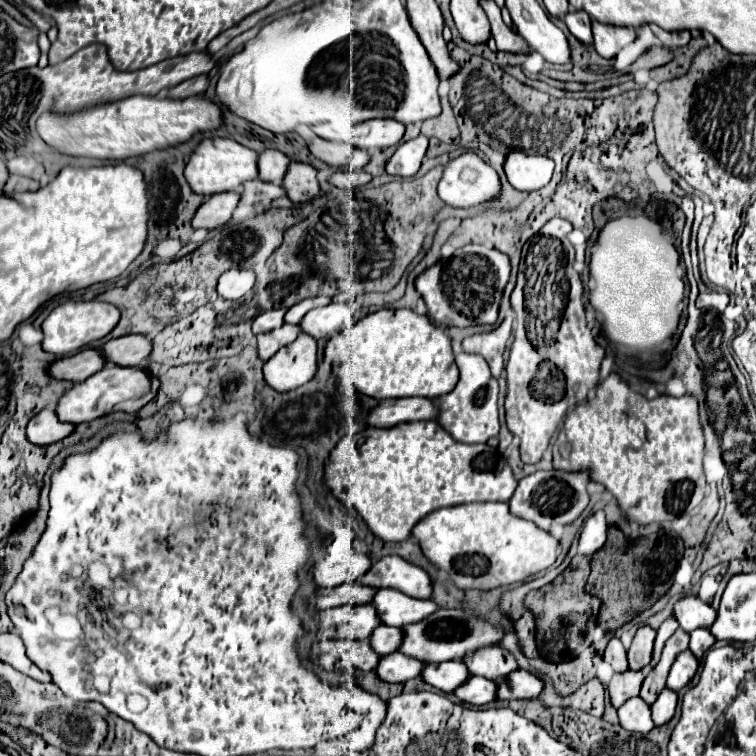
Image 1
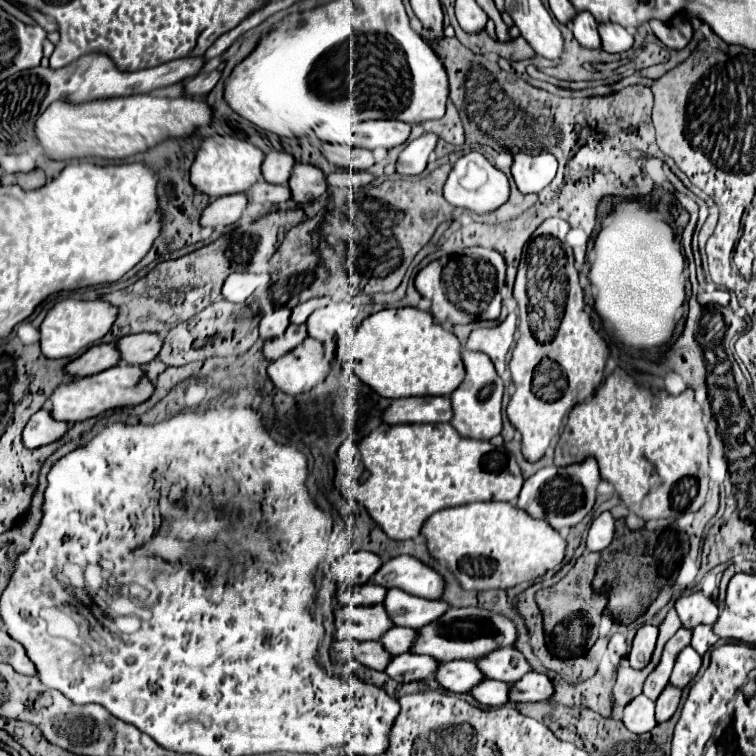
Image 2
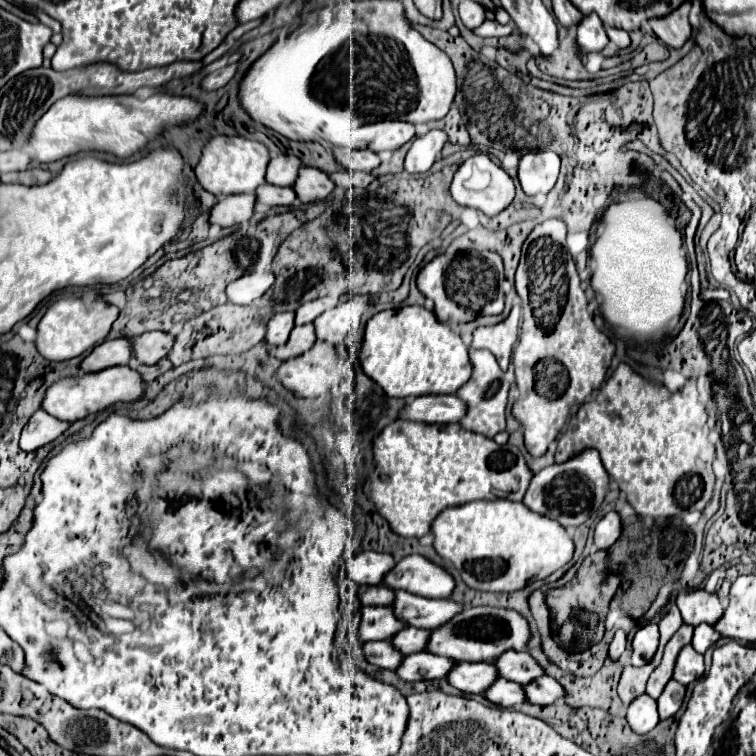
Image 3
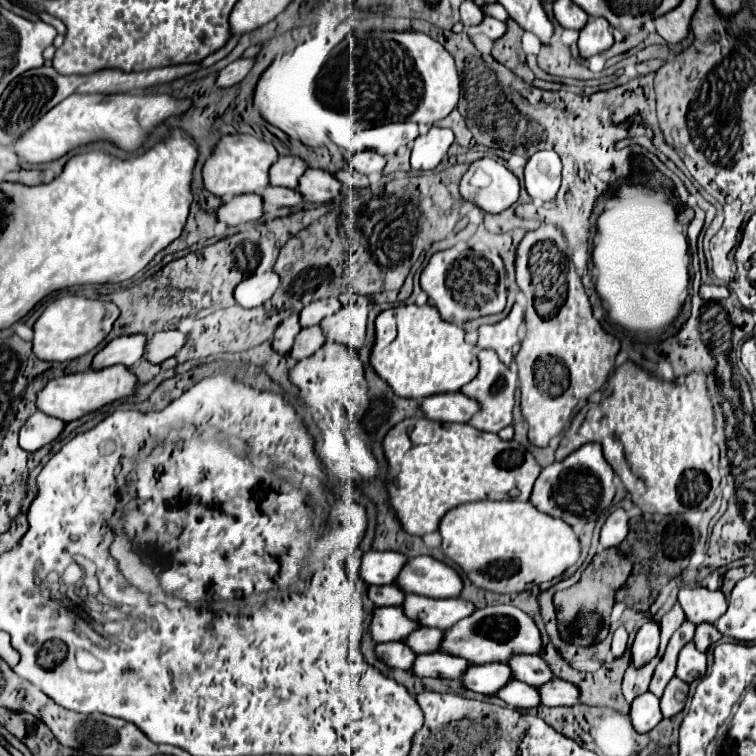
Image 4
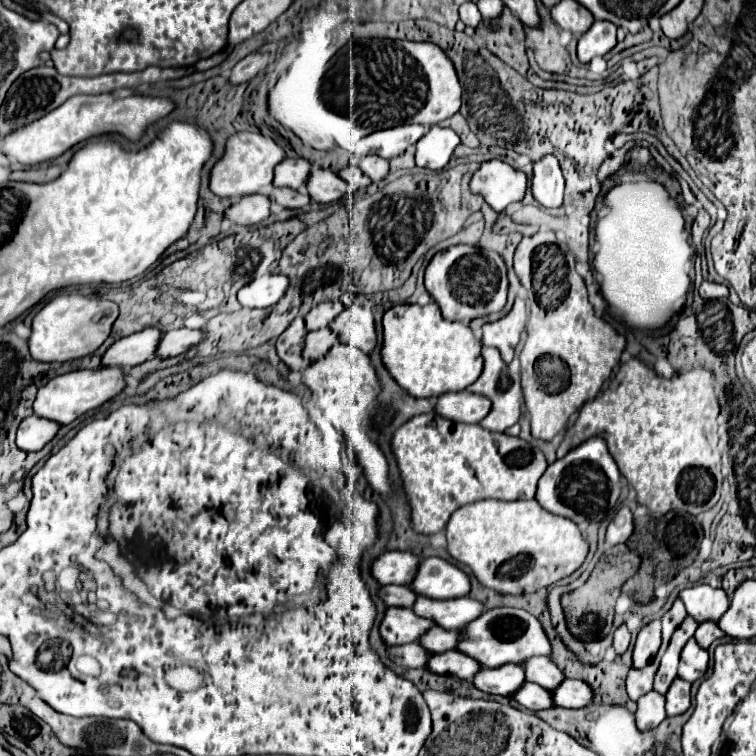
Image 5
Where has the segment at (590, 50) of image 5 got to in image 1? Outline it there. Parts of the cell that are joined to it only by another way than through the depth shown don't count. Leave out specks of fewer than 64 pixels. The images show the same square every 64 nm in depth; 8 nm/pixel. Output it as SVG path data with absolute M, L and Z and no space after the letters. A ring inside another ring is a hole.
M570 10L564 16L568 30L584 44L592 44L592 30L590 30L590 16L580 10Z

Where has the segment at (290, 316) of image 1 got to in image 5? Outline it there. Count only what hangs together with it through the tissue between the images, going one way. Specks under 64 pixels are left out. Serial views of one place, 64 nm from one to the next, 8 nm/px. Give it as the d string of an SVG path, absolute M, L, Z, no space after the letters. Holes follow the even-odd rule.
M318 304L316 308L312 308L312 310L304 316L306 330L316 330L316 328L328 326L330 320L332 320L338 312L340 312L340 308L336 310L332 304Z

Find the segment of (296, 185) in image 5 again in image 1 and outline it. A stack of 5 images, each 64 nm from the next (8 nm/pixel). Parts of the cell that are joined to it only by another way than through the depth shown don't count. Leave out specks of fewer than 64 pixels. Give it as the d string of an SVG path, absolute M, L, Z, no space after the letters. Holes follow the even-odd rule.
M264 150L258 154L258 178L264 182L272 182L272 184L280 184L280 180L284 178L284 172L288 170L288 156L284 156L278 150Z

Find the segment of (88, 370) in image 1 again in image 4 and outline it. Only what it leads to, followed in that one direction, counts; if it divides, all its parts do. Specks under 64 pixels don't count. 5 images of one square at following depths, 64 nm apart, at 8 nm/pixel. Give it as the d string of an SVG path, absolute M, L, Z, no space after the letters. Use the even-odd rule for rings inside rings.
M132 334L132 336L114 338L112 342L108 342L108 344L92 358L92 366L90 366L90 368L100 370L100 368L114 366L114 364L124 364L124 366L130 368L134 362L142 360L146 340L148 340L146 334Z

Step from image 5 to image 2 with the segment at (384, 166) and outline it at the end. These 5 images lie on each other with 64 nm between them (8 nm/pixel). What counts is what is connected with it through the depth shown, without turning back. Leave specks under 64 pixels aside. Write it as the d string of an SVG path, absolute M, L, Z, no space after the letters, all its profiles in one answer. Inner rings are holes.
M322 142L320 150L324 158L340 168L352 168L352 170L368 170L374 164L374 156L370 150L362 148L350 148L344 144L330 144Z

